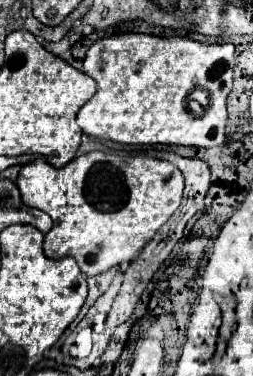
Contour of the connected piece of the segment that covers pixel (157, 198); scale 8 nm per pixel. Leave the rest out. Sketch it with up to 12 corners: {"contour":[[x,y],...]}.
{"contour":[[154,157],[22,165],[54,221],[44,255],[84,275],[132,261],[180,207]]}

